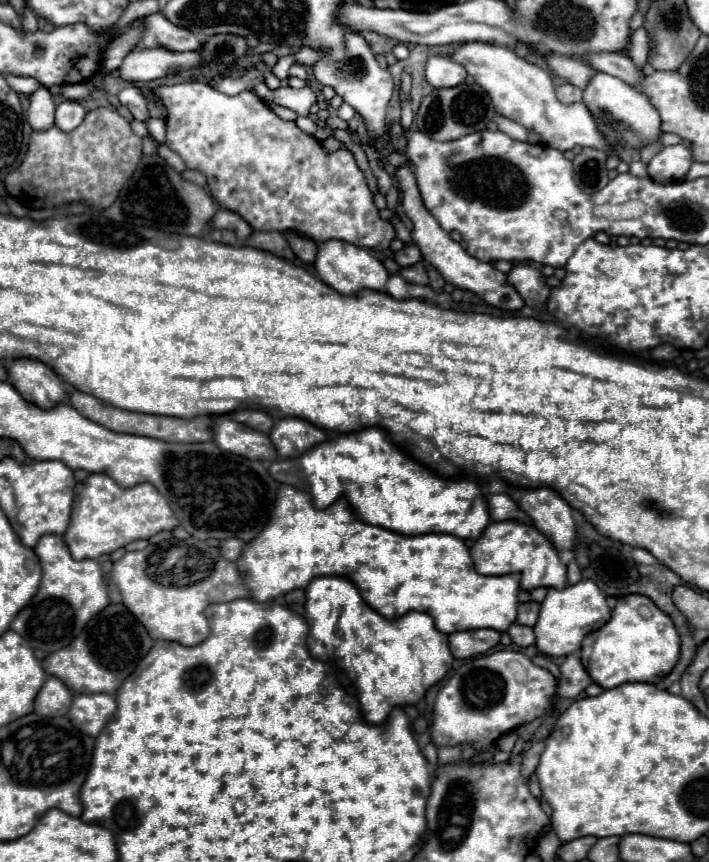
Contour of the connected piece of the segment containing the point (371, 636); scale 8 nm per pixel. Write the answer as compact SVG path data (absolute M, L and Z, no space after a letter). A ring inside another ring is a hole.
M338 576L314 578L306 588L306 622L310 626L308 634L308 650L312 646L312 656L326 662L326 656L334 660L354 682L358 690L362 718L368 724L382 724L392 708L404 708L416 704L424 698L426 690L438 684L452 666L452 652L448 648L448 638L440 630L434 628L432 618L422 612L410 612L408 616L400 616L396 620L386 620L378 612L374 612L358 594L356 586Z

